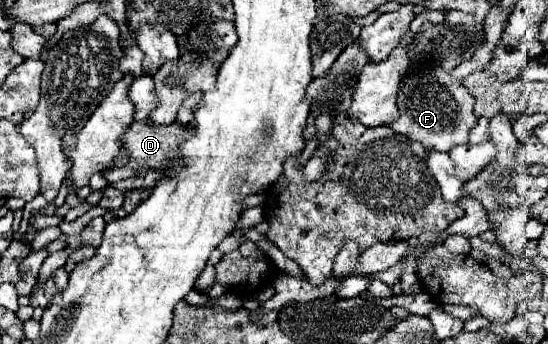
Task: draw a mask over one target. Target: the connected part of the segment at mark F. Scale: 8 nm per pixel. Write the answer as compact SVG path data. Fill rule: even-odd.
M417 65L405 75L399 95L397 95L399 119L389 123L389 127L411 141L419 141L427 149L451 151L455 145L467 143L469 129L477 125L473 115L473 97L469 91L457 83L451 71L423 71Z

